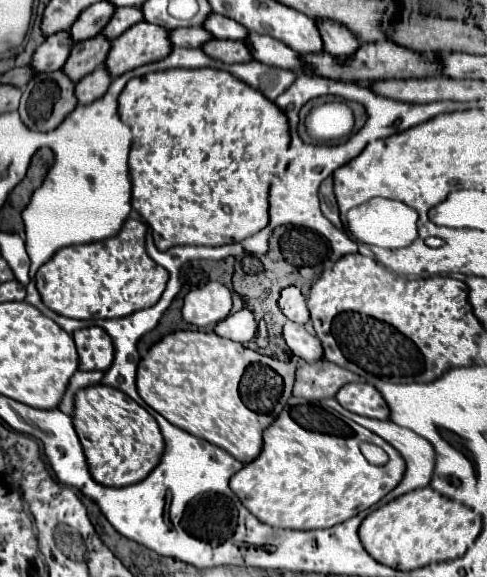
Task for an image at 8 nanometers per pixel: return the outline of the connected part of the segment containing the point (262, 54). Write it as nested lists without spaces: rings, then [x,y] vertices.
[[[250,31],[246,37],[246,43],[250,43],[252,57],[264,65],[274,65],[290,71],[304,69],[300,65],[298,53],[286,47],[284,43],[278,43],[278,39],[272,39],[270,35],[260,35],[256,31]]]

